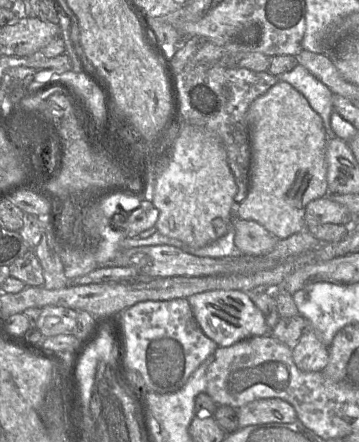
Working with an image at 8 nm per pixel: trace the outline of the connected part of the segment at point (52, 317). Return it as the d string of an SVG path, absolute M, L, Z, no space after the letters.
M45 306L40 309L36 329L47 337L71 334L77 325L75 310L59 306Z

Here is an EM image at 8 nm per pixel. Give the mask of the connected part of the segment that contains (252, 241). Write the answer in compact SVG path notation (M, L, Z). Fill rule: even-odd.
M234 217L232 222L234 244L246 255L264 255L270 252L280 240L253 220Z

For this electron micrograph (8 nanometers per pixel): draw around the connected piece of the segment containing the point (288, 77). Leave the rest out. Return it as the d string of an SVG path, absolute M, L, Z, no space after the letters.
M300 64L276 77L278 81L293 86L308 100L313 110L322 118L327 139L333 138L335 135L330 124L330 116L334 112L332 91Z

